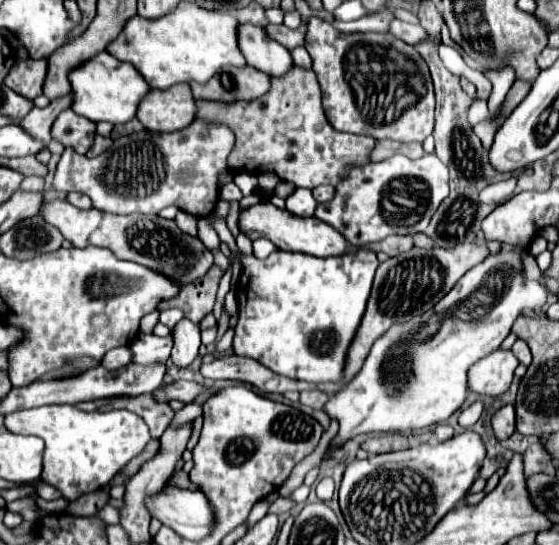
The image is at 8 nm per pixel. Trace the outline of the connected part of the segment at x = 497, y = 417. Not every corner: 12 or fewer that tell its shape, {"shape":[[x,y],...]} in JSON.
{"shape":[[504,405],[492,415],[498,441],[516,431],[514,405]]}

